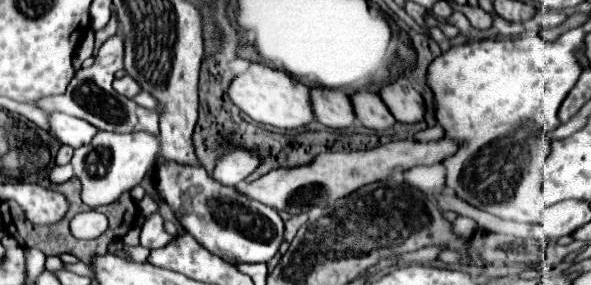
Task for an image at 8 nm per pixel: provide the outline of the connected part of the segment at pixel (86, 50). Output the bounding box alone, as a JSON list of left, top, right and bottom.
[74,31,94,69]

